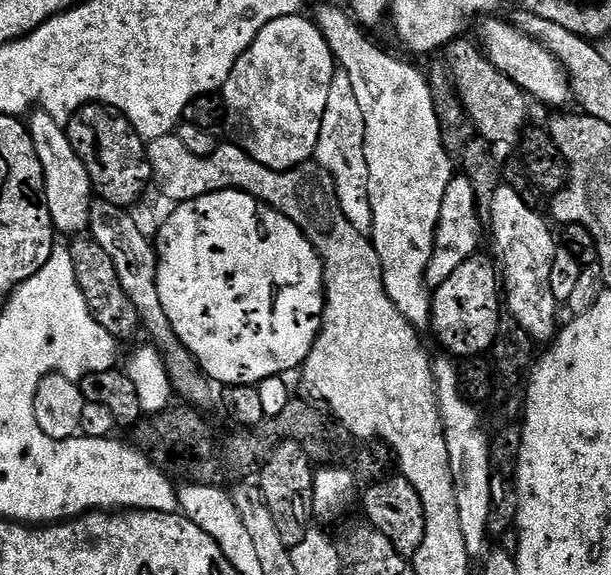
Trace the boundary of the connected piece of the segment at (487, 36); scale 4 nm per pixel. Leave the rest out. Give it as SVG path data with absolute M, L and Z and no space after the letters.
M488 17L479 24L480 35L484 38L482 50L488 60L499 69L503 75L510 77L524 90L525 95L533 100L541 99L544 103L560 109L564 102L570 99L570 84L560 62L548 52L538 41L534 41L526 33L522 33L511 22L503 23L500 19Z

